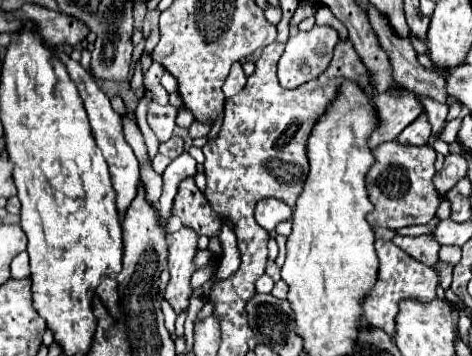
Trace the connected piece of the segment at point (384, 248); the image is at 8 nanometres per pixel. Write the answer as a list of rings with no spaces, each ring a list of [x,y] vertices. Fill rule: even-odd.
[[[376,240],[376,252],[378,252],[378,258],[380,258],[380,272],[378,272],[376,286],[372,288],[372,292],[364,300],[364,318],[374,328],[380,328],[388,336],[394,336],[394,328],[396,328],[394,318],[398,314],[398,302],[406,300],[406,298],[412,298],[412,300],[418,300],[418,302],[432,302],[432,298],[436,298],[438,276],[434,274],[432,268],[414,260],[412,256],[408,256],[404,250],[400,250],[392,242]]]

